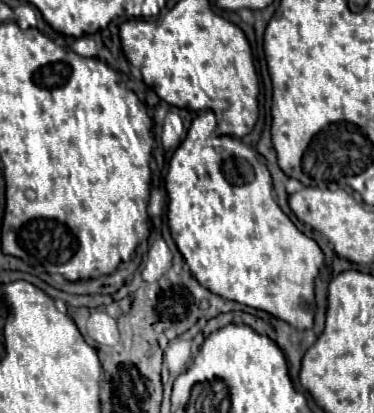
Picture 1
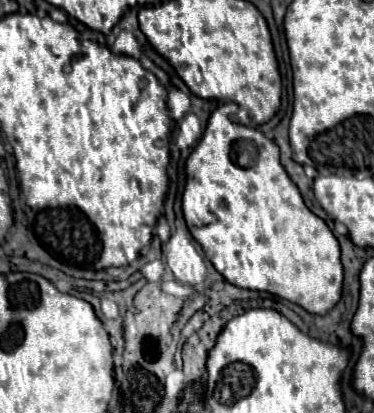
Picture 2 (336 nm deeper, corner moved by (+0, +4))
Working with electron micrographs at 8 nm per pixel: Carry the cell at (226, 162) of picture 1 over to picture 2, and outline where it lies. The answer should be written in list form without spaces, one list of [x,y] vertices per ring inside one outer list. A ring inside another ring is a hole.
[[[227,105],[219,106],[211,113],[201,141],[185,161],[185,179],[181,207],[187,229],[203,247],[205,257],[231,285],[273,293],[313,315],[325,315],[337,305],[343,283],[339,243],[325,221],[305,207],[299,189],[279,163],[279,147],[271,139],[253,127],[233,123]]]

